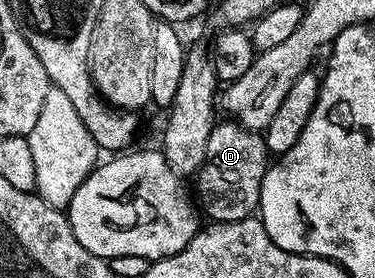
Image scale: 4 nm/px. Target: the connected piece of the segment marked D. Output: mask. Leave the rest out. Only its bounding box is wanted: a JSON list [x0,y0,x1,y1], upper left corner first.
[194,119,270,221]

